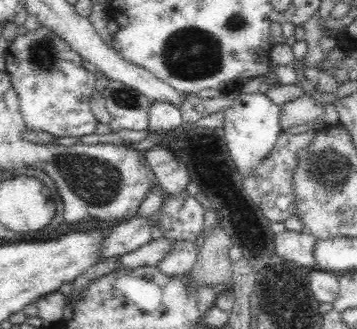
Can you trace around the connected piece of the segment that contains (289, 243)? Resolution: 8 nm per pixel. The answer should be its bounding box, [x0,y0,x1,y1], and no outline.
[274,229,315,266]

